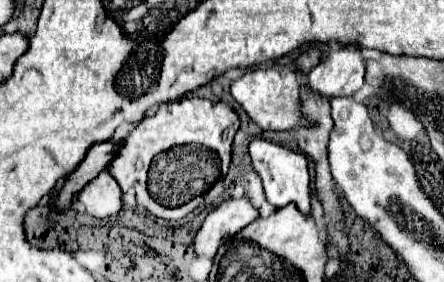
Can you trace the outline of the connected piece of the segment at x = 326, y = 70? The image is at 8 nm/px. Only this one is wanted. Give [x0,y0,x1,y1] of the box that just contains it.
[307,45,365,97]

